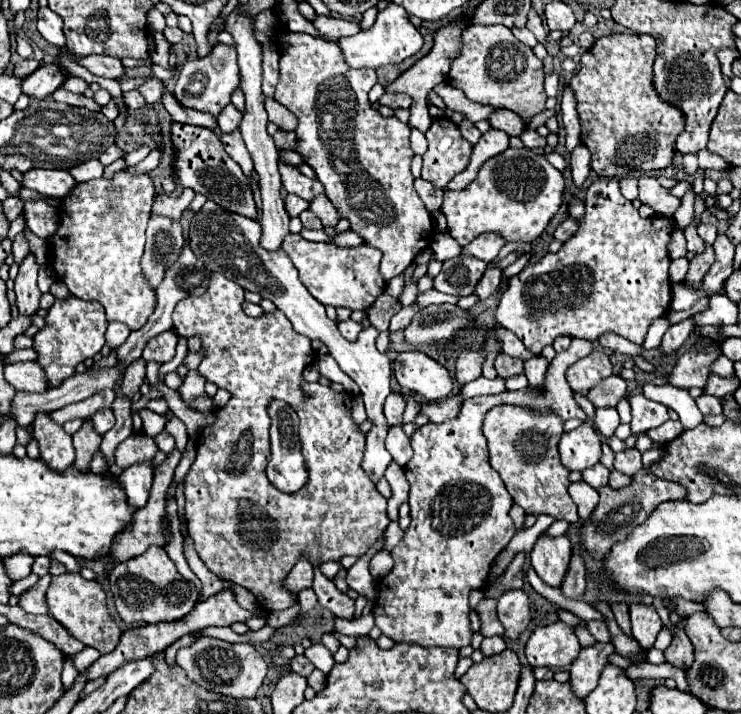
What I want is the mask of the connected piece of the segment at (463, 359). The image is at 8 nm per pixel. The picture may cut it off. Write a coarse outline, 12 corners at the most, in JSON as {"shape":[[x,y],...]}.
{"shape":[[479,348],[461,350],[455,379],[461,384],[481,376],[485,352]]}

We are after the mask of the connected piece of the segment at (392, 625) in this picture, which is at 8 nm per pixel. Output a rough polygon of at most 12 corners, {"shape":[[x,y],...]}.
{"shape":[[553,358],[541,388],[475,396],[411,436],[411,524],[375,626],[471,644],[469,594],[515,536],[485,414],[507,402],[587,420]]}

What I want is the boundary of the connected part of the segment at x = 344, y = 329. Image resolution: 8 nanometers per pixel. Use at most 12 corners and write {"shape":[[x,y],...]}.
{"shape":[[353,320],[337,322],[345,340],[355,340],[363,330],[359,322]]}

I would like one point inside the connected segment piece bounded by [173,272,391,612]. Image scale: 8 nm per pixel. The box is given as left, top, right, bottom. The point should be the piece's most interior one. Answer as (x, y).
(245, 530)

